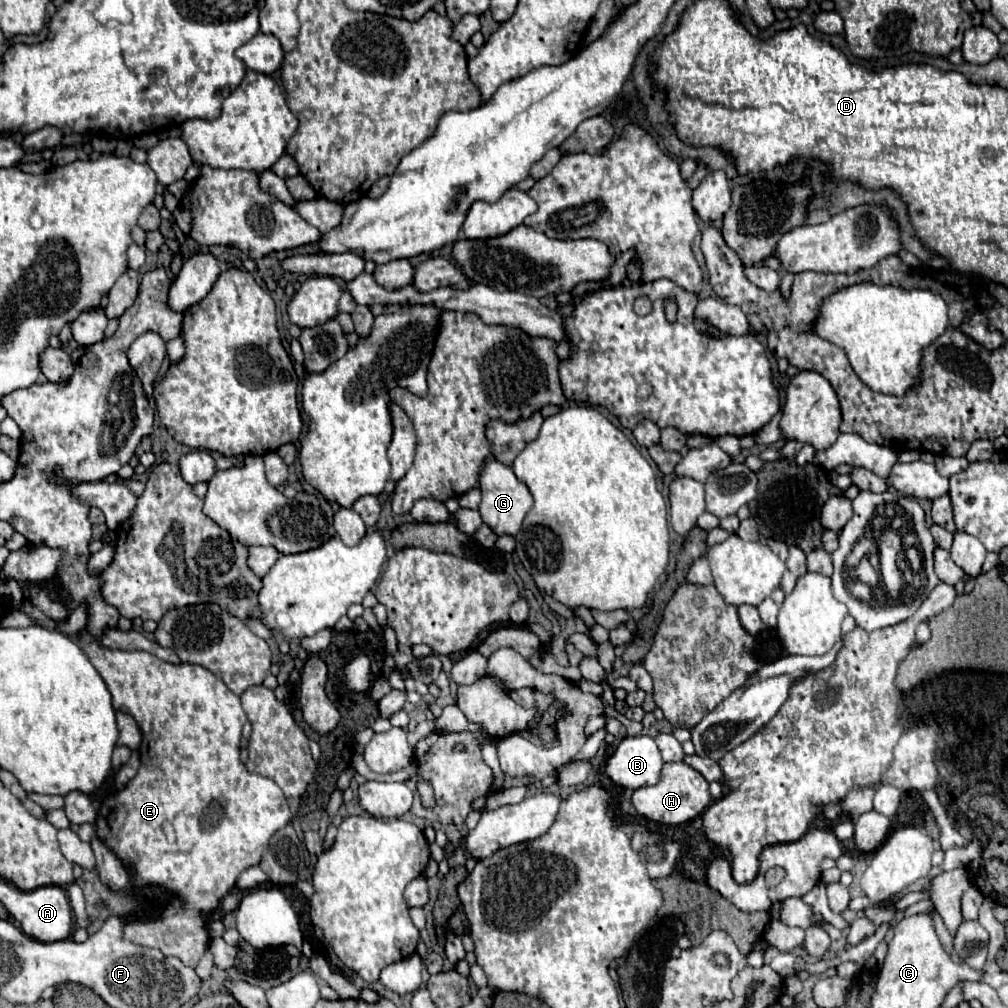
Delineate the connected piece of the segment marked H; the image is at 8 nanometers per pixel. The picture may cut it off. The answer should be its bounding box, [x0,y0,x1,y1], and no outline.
[631,762,711,826]

